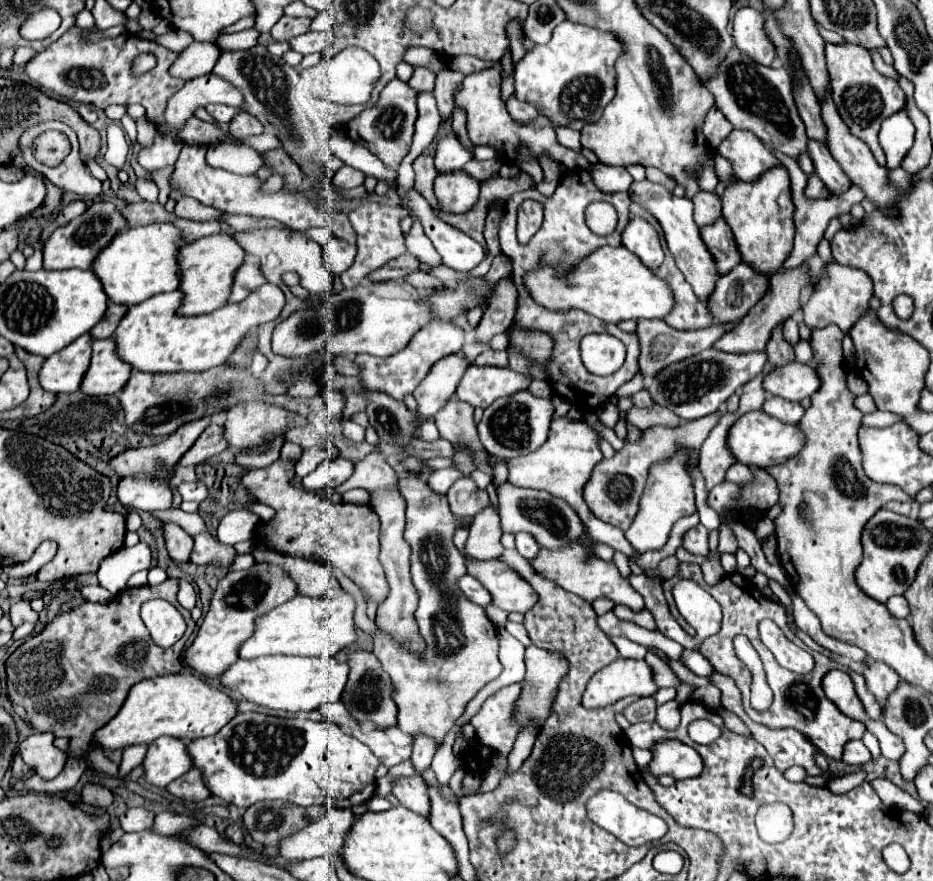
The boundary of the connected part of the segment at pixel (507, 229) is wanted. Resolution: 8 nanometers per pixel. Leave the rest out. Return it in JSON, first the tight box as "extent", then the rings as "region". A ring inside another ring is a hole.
{"extent":[499,169,629,281],"region":[[[579,169],[579,171],[567,171],[567,175],[563,175],[563,179],[559,181],[559,187],[555,189],[551,199],[539,195],[535,189],[513,195],[505,203],[505,213],[503,213],[503,221],[501,221],[501,229],[499,229],[499,241],[501,241],[501,251],[513,261],[513,275],[511,277],[515,281],[515,275],[523,275],[523,271],[527,271],[527,267],[533,267],[535,263],[555,261],[555,263],[571,265],[571,263],[577,263],[577,259],[581,259],[583,255],[589,255],[593,249],[597,249],[601,245],[621,245],[621,231],[625,229],[627,221],[629,221],[629,195],[627,193],[611,193],[611,195],[601,193],[593,185],[591,175],[583,169]],[[525,199],[543,202],[544,219],[541,229],[533,235],[533,239],[527,245],[519,245],[517,237],[515,237],[515,219],[517,219],[517,209]],[[593,201],[609,201],[617,209],[619,223],[617,223],[615,233],[599,237],[599,235],[593,235],[593,231],[587,227],[585,209]]]}

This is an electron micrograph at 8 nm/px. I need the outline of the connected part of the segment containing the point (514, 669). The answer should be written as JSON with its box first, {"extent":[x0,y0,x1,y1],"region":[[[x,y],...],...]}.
{"extent":[485,629,525,695],"region":[[[501,629],[499,631],[499,657],[503,663],[503,673],[499,675],[499,679],[491,681],[485,687],[485,689],[489,689],[489,695],[493,695],[497,689],[501,689],[505,685],[519,683],[523,679],[523,675],[525,675],[523,653],[525,653],[525,647],[505,629]]]}

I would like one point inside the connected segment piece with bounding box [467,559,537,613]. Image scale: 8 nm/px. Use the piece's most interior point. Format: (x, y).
(510, 591)

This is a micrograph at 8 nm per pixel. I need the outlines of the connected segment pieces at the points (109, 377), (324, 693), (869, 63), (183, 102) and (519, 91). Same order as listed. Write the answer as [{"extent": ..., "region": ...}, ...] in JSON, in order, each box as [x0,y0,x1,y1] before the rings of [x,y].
[{"extent":[79,339,131,397],"region":[[[113,339],[93,341],[93,353],[89,369],[81,381],[79,391],[83,395],[101,397],[101,395],[115,395],[123,389],[123,383],[129,379],[131,367],[123,363],[115,355]]]},{"extent":[221,651,347,713],"region":[[[339,651],[335,657],[329,657],[329,655],[321,655],[321,657],[289,657],[289,655],[271,655],[271,657],[251,659],[251,661],[243,661],[243,659],[239,659],[239,661],[235,661],[235,663],[233,663],[233,665],[231,665],[231,667],[229,667],[223,675],[221,675],[221,687],[223,687],[223,689],[227,689],[227,691],[237,691],[237,689],[239,689],[239,693],[241,693],[247,701],[251,701],[251,703],[255,703],[255,705],[261,705],[261,707],[265,707],[265,709],[273,709],[273,711],[287,711],[287,713],[313,711],[313,709],[319,709],[319,705],[323,705],[323,703],[337,702],[339,701],[339,697],[341,697],[341,691],[343,691],[345,681],[347,681],[347,663],[337,658],[340,654],[341,651]]]},{"extent":[825,43,905,165],"region":[[[827,43],[825,45],[825,55],[827,55],[827,67],[831,75],[831,87],[833,87],[833,101],[837,105],[837,111],[841,119],[847,123],[851,133],[859,139],[863,139],[869,149],[873,151],[875,159],[879,165],[885,165],[885,155],[879,145],[879,129],[881,121],[893,113],[897,113],[905,105],[905,95],[903,89],[899,87],[897,81],[881,75],[873,67],[873,57],[865,47],[853,45],[853,43]]]},{"extent":[165,73,247,127],"region":[[[209,73],[209,75],[187,81],[185,87],[169,99],[165,119],[173,127],[181,127],[185,119],[195,113],[197,107],[205,107],[211,103],[223,103],[223,105],[237,107],[239,111],[247,111],[243,93],[231,83],[227,83],[225,79]]]},{"extent":[515,21,621,129],"region":[[[563,21],[555,27],[553,37],[545,45],[535,45],[525,53],[525,57],[515,65],[515,93],[517,101],[525,101],[535,105],[535,109],[551,119],[555,125],[581,129],[589,123],[595,123],[599,115],[603,115],[605,105],[615,95],[615,61],[621,55],[621,43],[611,33],[601,33],[581,23]]]}]

